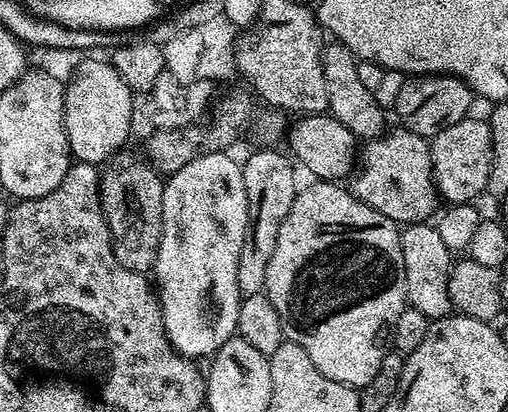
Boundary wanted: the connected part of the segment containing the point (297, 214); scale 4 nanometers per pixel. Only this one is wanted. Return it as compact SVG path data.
M318 179L312 180L310 183L312 185L307 185L304 189L302 186L296 192L293 207L289 207L289 215L285 215L285 219L281 223L281 231L277 231L277 247L273 247L273 256L269 259L269 271L265 271L265 292L269 303L273 303L273 307L277 307L277 315L281 315L284 338L297 343L297 347L301 347L305 351L305 355L309 355L309 359L313 359L313 367L317 367L317 371L321 371L321 375L342 385L350 385L352 389L358 391L369 383L369 379L373 379L373 375L377 375L377 371L381 371L381 363L389 352L391 329L397 323L397 315L401 315L401 311L408 308L401 229L393 219L381 215L381 211L373 211L373 207L361 203L361 199L357 199L351 194L350 188L333 181Z

